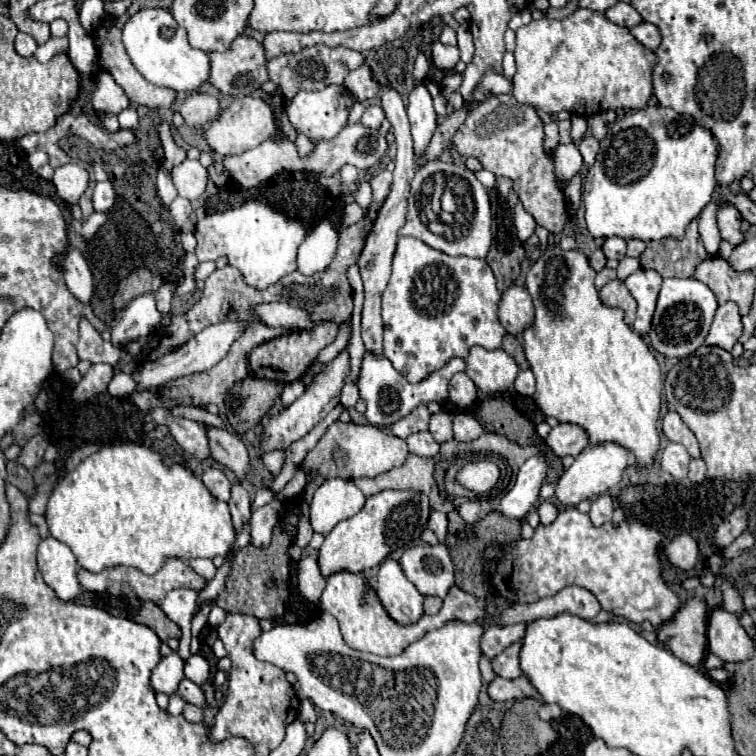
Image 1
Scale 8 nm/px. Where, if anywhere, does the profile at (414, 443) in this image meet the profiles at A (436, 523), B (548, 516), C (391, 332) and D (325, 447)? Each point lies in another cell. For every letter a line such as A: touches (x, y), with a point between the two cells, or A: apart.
A: apart
B: apart
C: apart
D: touches (407, 447)

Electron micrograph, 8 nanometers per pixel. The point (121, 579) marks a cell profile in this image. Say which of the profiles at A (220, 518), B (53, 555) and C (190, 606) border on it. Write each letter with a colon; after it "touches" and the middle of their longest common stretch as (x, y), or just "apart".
A: touches (134, 566)
B: touches (78, 580)
C: touches (178, 588)

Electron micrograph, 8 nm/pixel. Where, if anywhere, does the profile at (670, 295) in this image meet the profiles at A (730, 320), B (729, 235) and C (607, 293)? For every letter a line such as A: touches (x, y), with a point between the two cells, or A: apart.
A: touches (711, 324)
B: apart
C: apart

